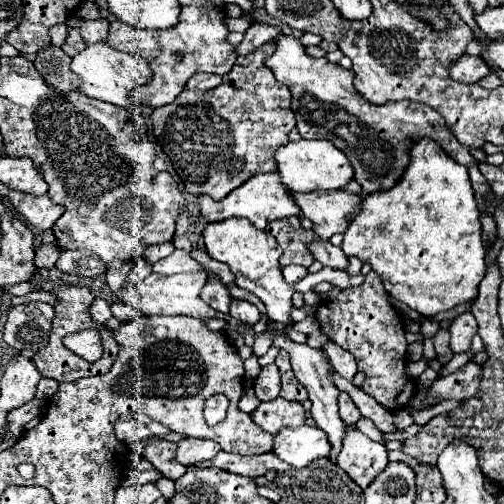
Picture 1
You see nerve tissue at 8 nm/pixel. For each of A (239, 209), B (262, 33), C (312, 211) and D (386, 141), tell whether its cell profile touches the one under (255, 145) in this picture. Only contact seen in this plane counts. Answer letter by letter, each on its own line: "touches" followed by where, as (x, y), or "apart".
A: touches (235, 187)
B: touches (257, 47)
C: apart
D: touches (281, 82)

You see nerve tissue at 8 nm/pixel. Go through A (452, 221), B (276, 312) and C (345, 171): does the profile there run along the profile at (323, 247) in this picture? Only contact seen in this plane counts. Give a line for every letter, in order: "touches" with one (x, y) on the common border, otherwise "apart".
A: touches (343, 251)
B: touches (335, 268)
C: apart

